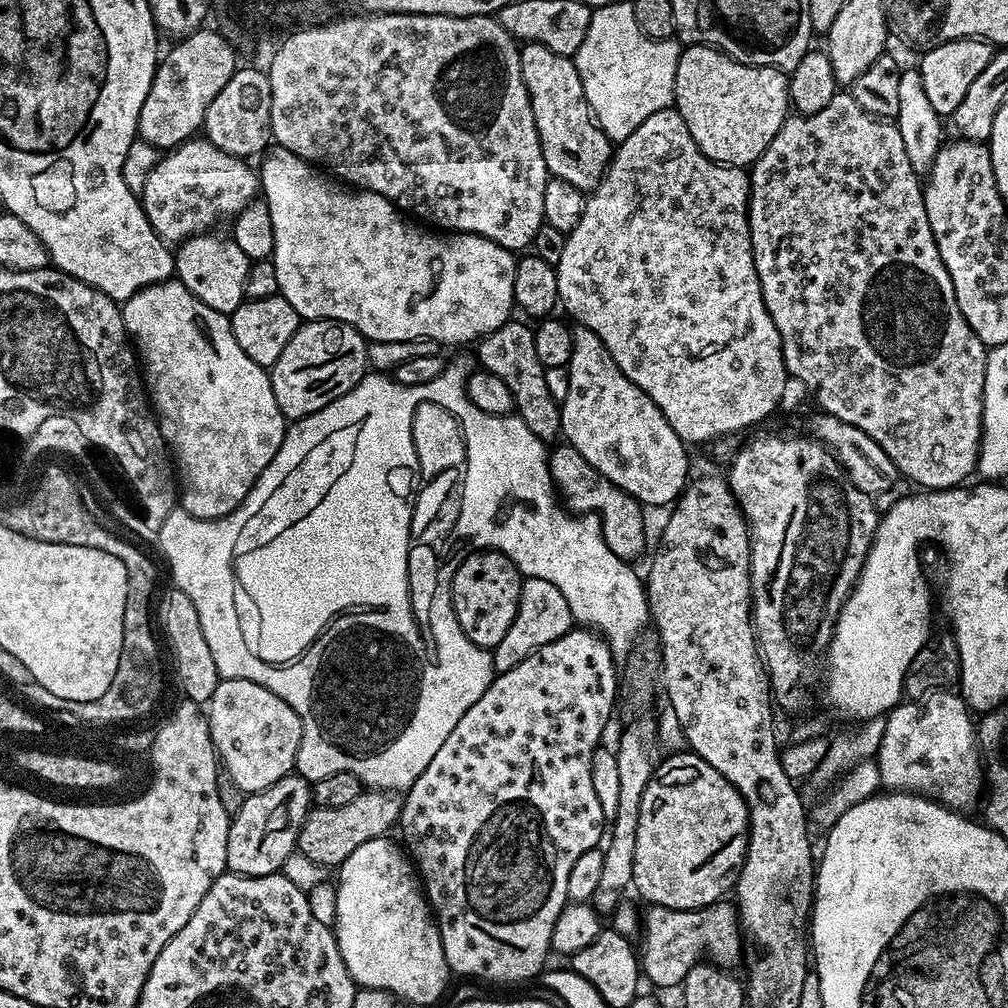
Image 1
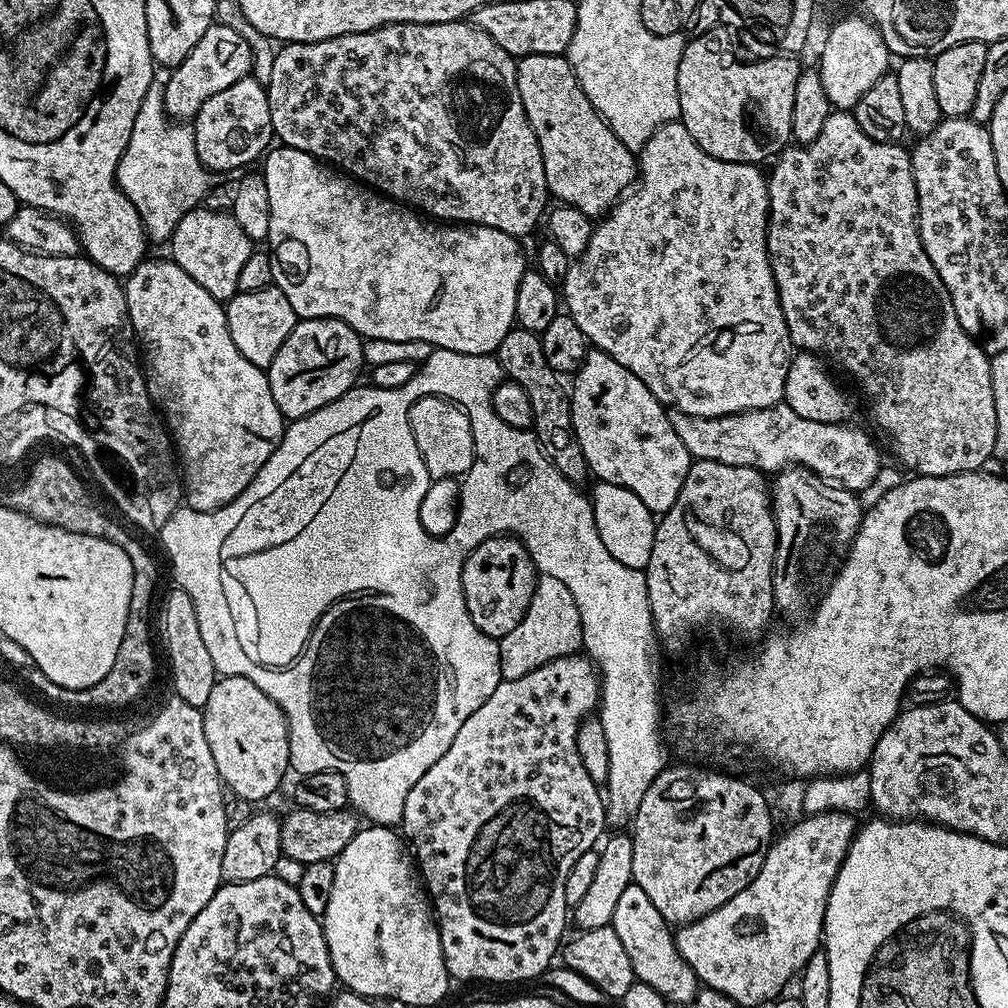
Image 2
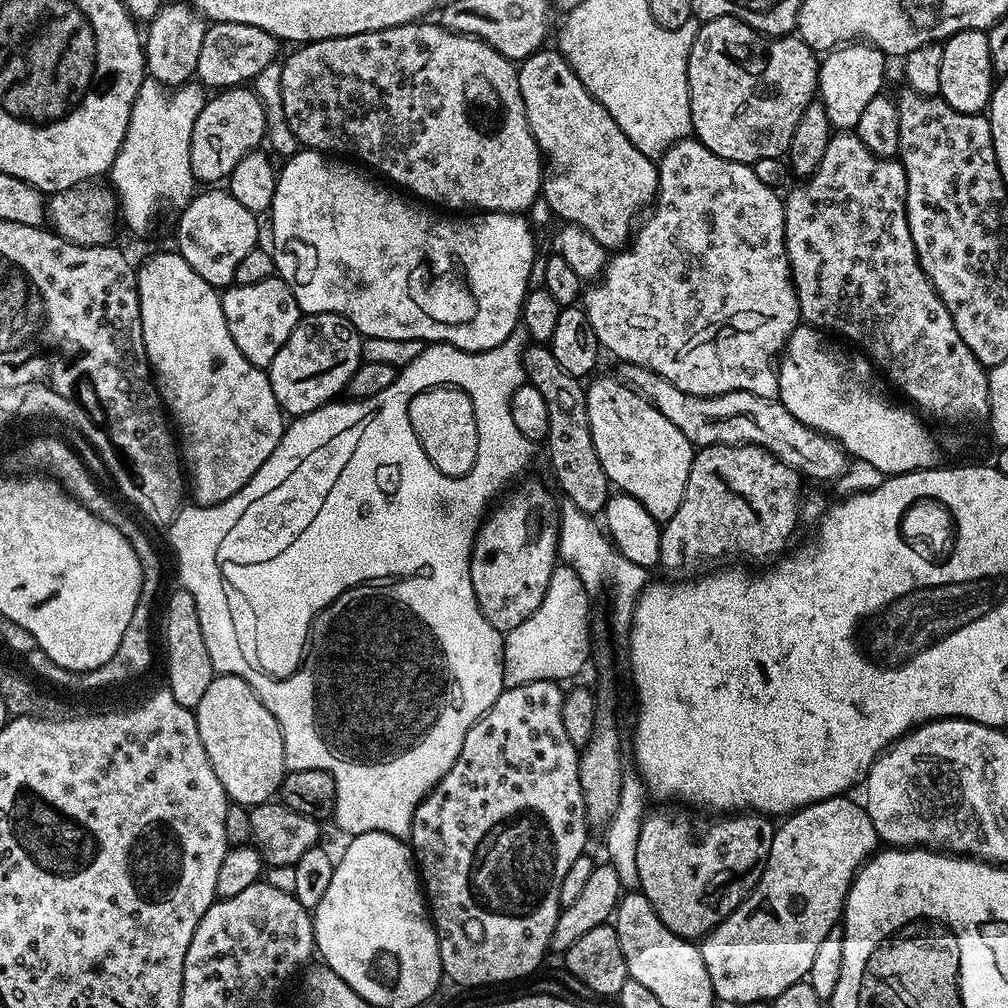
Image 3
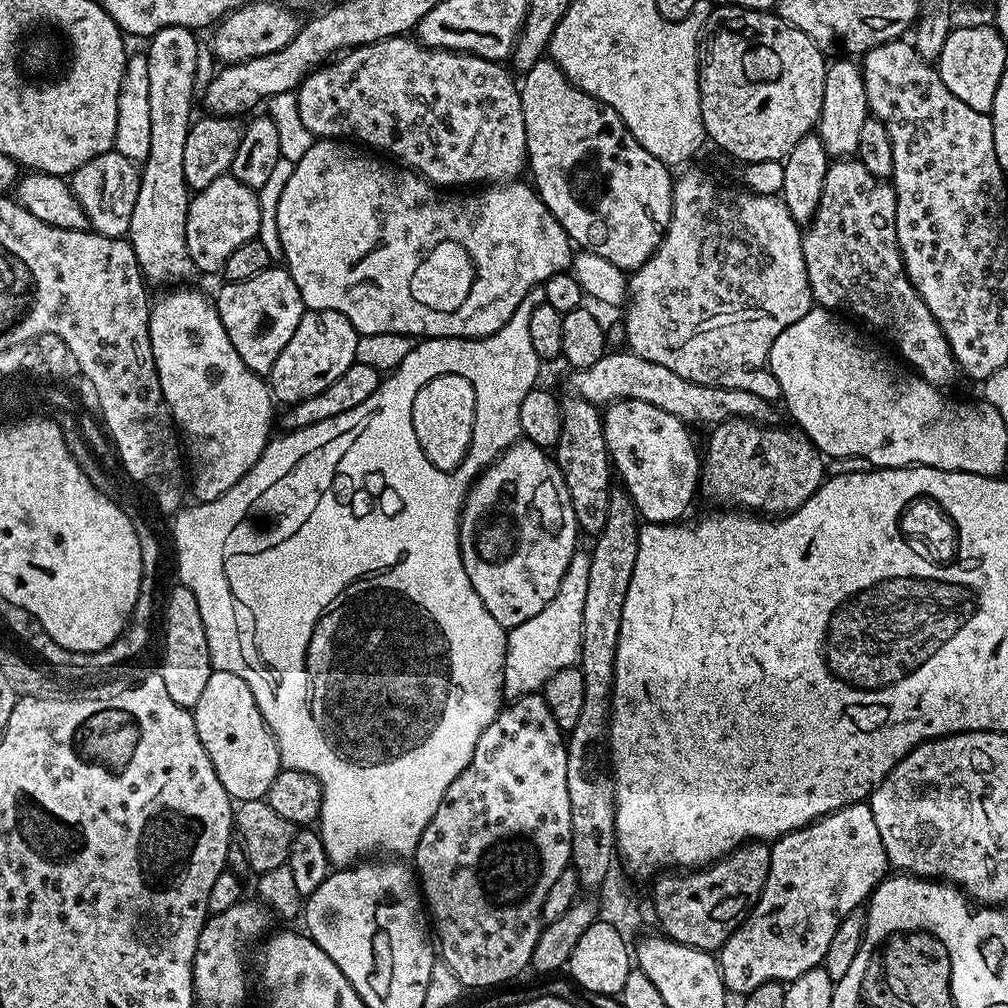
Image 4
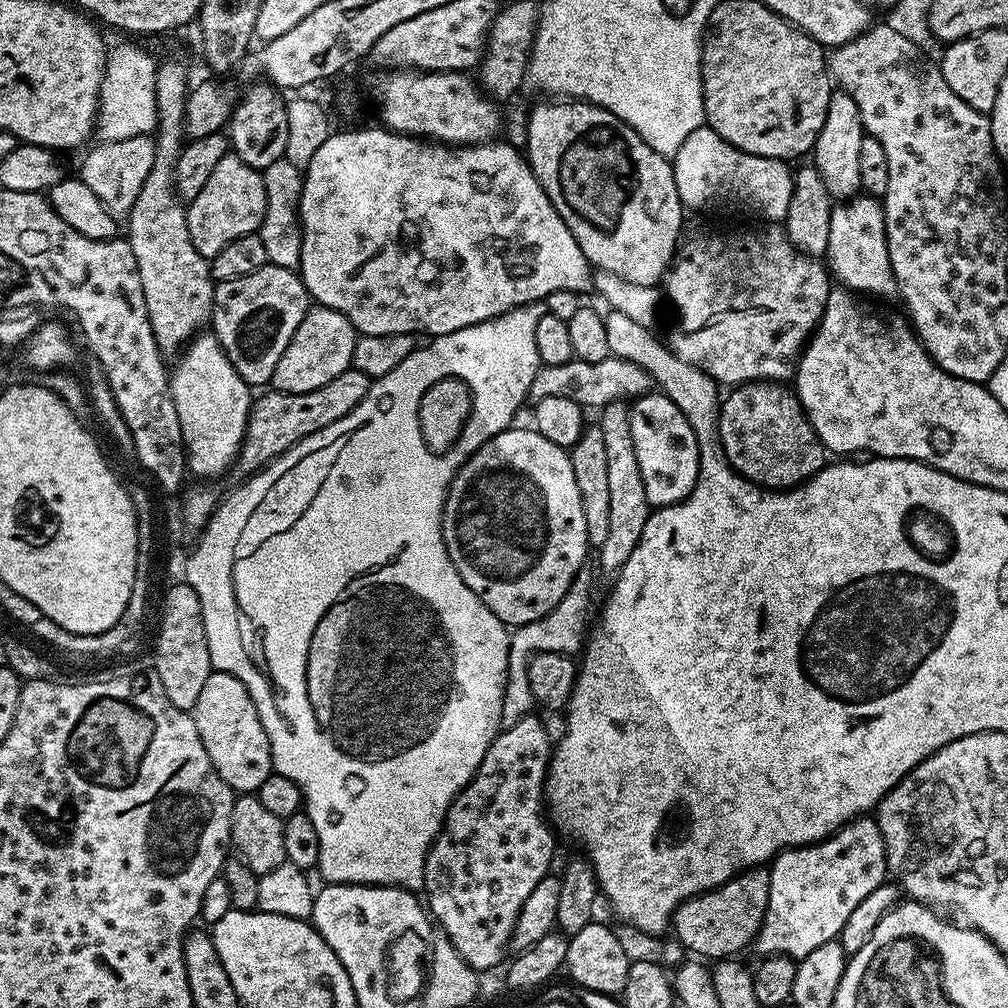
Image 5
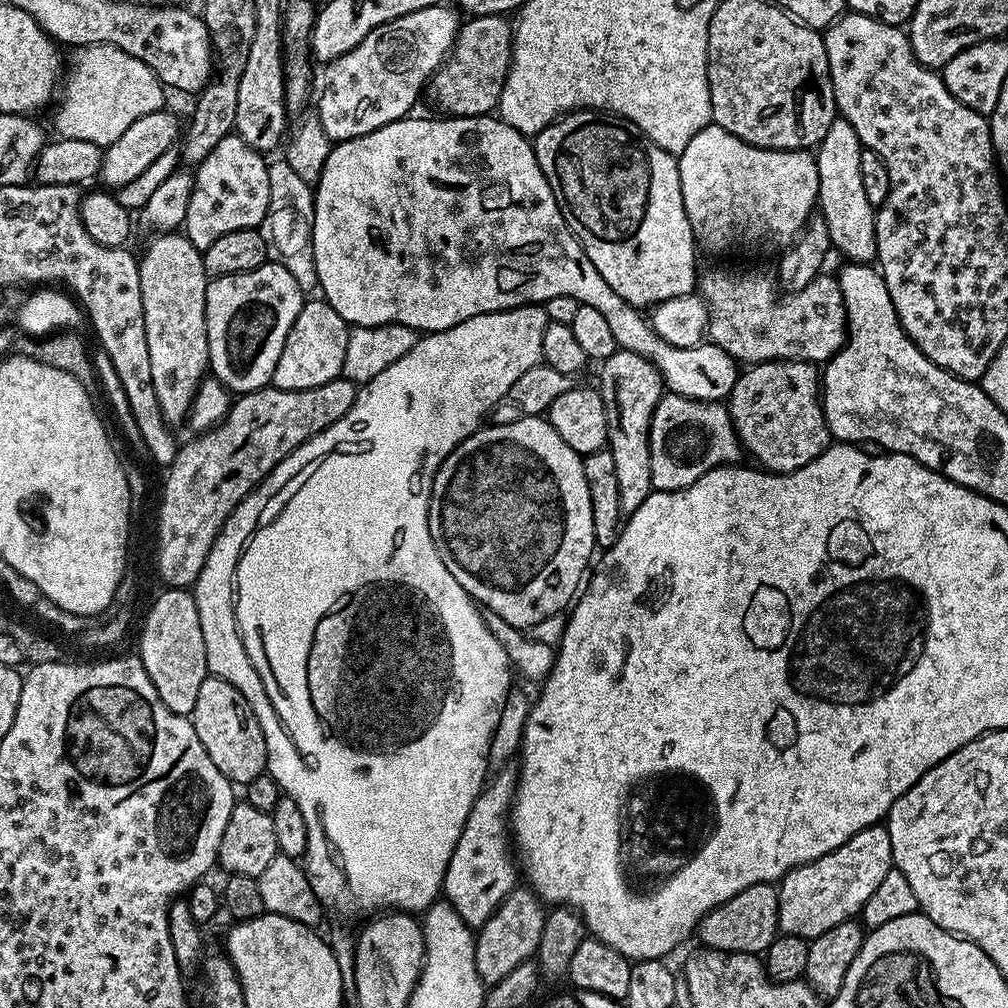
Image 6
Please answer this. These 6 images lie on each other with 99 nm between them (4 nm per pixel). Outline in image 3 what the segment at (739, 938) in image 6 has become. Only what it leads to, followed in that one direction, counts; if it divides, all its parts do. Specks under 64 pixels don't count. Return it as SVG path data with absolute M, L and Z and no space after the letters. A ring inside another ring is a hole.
M668 806L656 807L660 808L645 815L638 834L638 888L673 934L696 942L715 930L751 894L770 858L776 828L763 814L720 814L707 824L683 807L673 807L673 812Z

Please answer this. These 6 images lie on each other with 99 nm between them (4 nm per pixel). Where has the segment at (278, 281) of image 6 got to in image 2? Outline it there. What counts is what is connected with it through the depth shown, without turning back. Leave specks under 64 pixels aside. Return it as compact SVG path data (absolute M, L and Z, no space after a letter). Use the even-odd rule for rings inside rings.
M275 286L237 292L227 301L224 313L230 338L234 338L234 346L238 346L241 354L250 362L254 362L254 366L265 370L298 322L294 306L290 306L290 298L286 298L286 294L282 294L282 290Z

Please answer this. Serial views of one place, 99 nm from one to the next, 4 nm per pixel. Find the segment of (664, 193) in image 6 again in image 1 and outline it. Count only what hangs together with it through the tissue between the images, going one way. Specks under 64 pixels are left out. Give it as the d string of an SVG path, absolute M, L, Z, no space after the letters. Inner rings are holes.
M524 44L520 48L520 69L532 100L534 122L549 177L570 182L570 186L578 186L585 194L591 193L608 170L614 144L596 125L592 105L586 102L582 90L582 78L578 78L575 59L560 56L541 44Z

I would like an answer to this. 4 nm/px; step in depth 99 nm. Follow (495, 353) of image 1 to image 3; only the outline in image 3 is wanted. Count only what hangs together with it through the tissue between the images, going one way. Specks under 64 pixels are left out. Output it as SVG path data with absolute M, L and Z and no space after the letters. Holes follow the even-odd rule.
M529 343L522 359L525 381L532 384L534 390L542 390L546 411L550 414L546 445L548 444L548 464L552 467L552 476L567 503L578 506L578 510L595 517L603 513L604 507L608 505L610 485L606 470L602 470L602 462L598 462L598 450L594 450L594 438L590 434L585 385L577 377L566 374L562 366L558 366L548 344Z

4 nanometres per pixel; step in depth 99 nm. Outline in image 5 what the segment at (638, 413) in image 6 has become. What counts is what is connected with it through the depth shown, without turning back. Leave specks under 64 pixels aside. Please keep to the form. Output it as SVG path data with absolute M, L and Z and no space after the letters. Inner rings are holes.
M615 400L612 404L605 404L598 412L598 426L606 442L607 480L610 490L610 531L606 534L606 542L602 542L598 550L598 556L601 570L609 574L619 572L626 558L630 558L630 554L634 552L634 546L638 546L650 511L646 486L642 486L642 470L638 470L638 458L634 455L634 440L630 438L629 411L629 405L625 401Z

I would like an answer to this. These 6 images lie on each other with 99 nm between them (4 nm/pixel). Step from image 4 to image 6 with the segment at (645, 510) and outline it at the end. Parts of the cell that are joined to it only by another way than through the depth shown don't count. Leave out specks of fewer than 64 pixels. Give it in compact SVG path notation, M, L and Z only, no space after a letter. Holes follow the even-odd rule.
M673 392L660 397L648 427L652 487L658 492L673 492L690 486L710 470L732 466L742 456L740 439L732 429L732 419L723 403L691 400Z

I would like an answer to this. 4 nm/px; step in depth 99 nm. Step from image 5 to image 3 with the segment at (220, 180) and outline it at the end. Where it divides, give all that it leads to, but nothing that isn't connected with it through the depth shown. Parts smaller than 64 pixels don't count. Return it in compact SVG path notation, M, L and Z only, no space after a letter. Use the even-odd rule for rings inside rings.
M212 186L209 192L204 190L197 191L192 197L189 204L179 209L178 216L180 221L176 224L176 244L175 251L179 252L182 258L186 258L186 262L190 262L190 266L194 266L194 270L198 274L202 274L202 278L206 278L206 282L210 282L212 287L217 290L223 290L234 281L234 270L238 270L238 262L242 262L242 258L246 258L246 254L250 254L250 250L258 247L256 240L260 236L260 224L257 213L251 212L242 206L236 198L220 186Z

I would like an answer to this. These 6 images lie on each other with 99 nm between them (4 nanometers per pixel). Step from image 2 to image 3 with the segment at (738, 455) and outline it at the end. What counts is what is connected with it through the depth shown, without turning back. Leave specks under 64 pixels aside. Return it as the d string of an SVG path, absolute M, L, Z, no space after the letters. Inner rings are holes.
M624 364L621 369L618 372L619 379L638 395L647 398L663 416L670 418L670 422L674 422L674 426L678 426L678 430L682 430L682 434L686 434L686 438L697 449L715 444L757 444L759 448L774 454L774 458L786 462L786 466L800 473L801 477L808 479L809 476L812 480L829 482L839 479L850 463L848 453L837 440L798 422L779 399L758 398L749 392L695 396L678 390L674 382L637 364Z

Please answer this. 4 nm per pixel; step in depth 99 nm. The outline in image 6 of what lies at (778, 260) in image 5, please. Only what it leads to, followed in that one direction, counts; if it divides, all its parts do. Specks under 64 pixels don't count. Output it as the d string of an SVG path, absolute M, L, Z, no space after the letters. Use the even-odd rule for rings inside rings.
M712 268L699 277L698 292L708 306L707 339L748 366L768 360L831 360L846 339L839 279L821 274L810 286L780 300L777 281L769 273L768 276L764 272L743 272L740 268Z

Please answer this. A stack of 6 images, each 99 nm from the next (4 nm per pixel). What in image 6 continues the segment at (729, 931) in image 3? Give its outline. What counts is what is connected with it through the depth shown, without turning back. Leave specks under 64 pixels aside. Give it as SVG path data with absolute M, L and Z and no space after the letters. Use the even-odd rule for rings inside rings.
M883 823L872 824L854 834L842 846L834 848L830 854L817 856L808 864L801 864L784 873L784 879L779 881L778 891L778 922L779 931L786 936L802 936L815 938L823 932L829 932L834 926L851 921L852 916L863 909L864 904L878 890L878 882L886 878L888 872L893 871L892 851L890 850L890 834Z

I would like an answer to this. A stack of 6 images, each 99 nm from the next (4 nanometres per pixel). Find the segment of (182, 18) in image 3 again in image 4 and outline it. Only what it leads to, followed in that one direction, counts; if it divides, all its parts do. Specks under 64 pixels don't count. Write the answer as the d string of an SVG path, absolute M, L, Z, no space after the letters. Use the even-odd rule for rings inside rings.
M170 26L158 30L147 41L150 70L150 150L140 168L138 202L130 214L127 241L138 258L140 273L149 285L180 286L194 276L196 267L186 250L186 214L190 189L182 170L186 134L192 128L192 99L197 99L196 67L200 44L191 28Z

